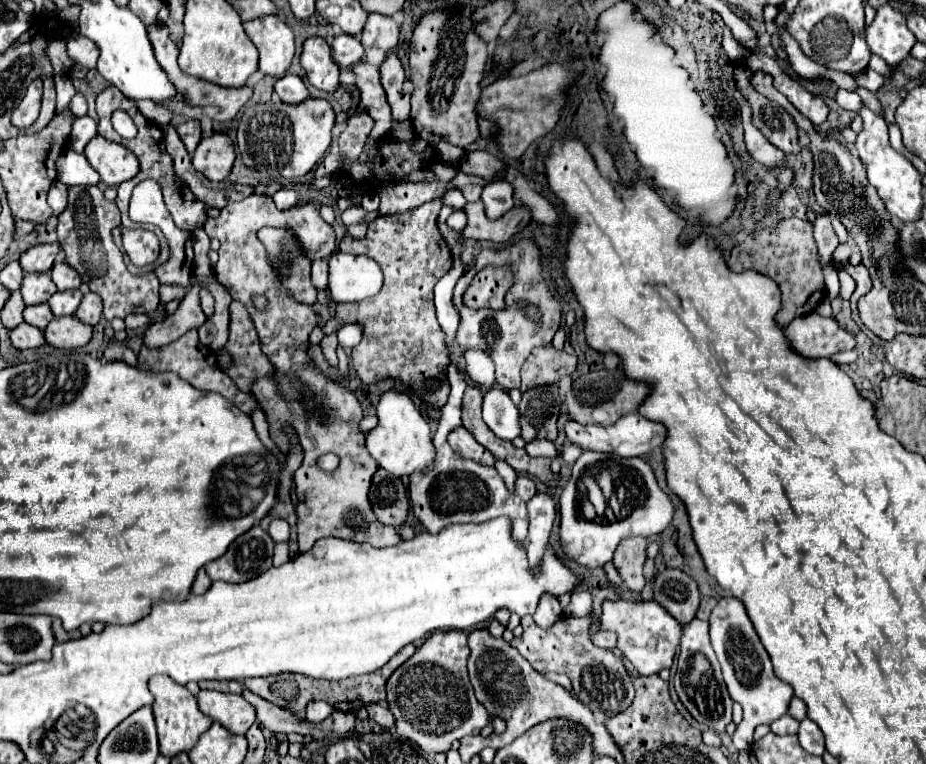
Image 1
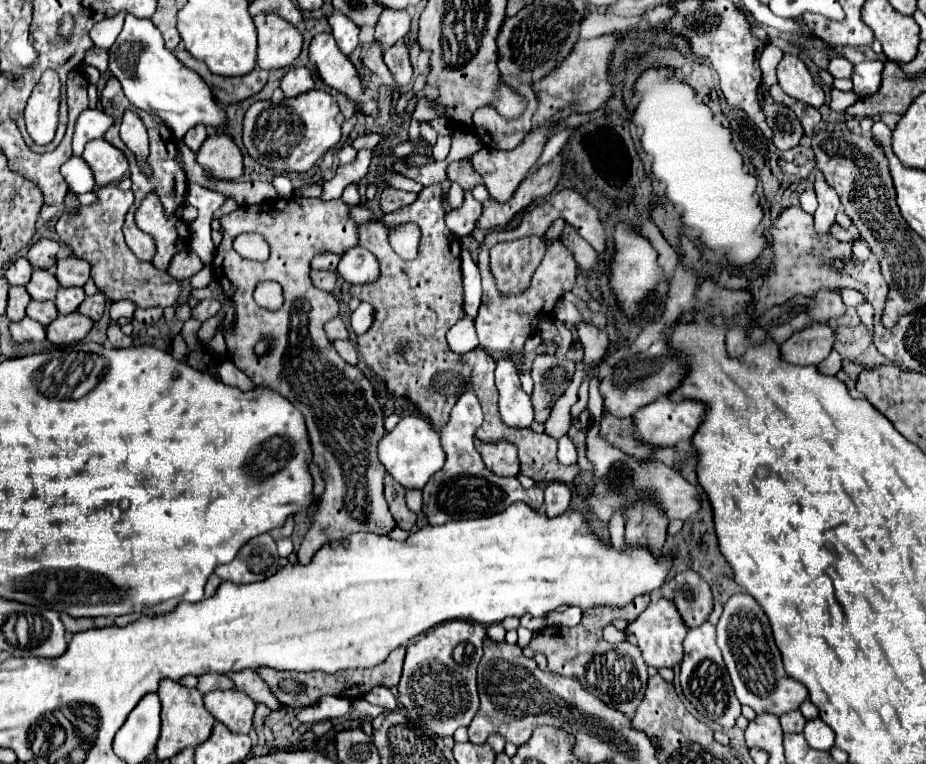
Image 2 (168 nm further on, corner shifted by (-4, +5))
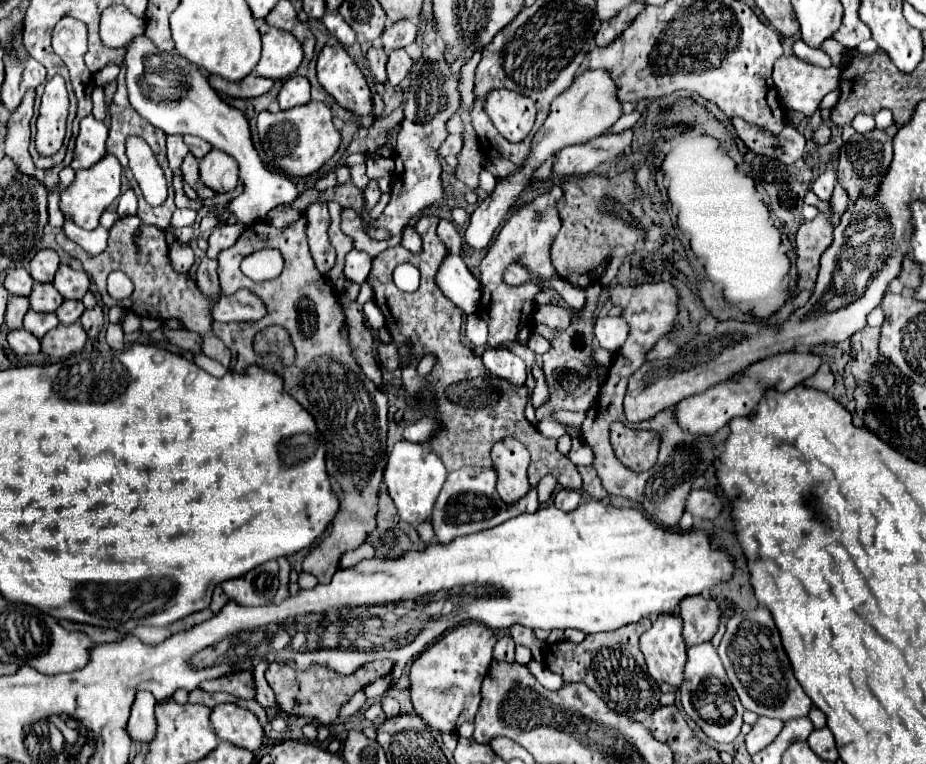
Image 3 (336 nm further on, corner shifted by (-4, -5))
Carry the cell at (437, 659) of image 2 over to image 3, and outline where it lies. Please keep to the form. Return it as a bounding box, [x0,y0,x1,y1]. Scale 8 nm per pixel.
[410,622,496,734]

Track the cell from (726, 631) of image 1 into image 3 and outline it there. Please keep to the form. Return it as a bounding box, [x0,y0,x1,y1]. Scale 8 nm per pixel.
[718,606,812,722]

